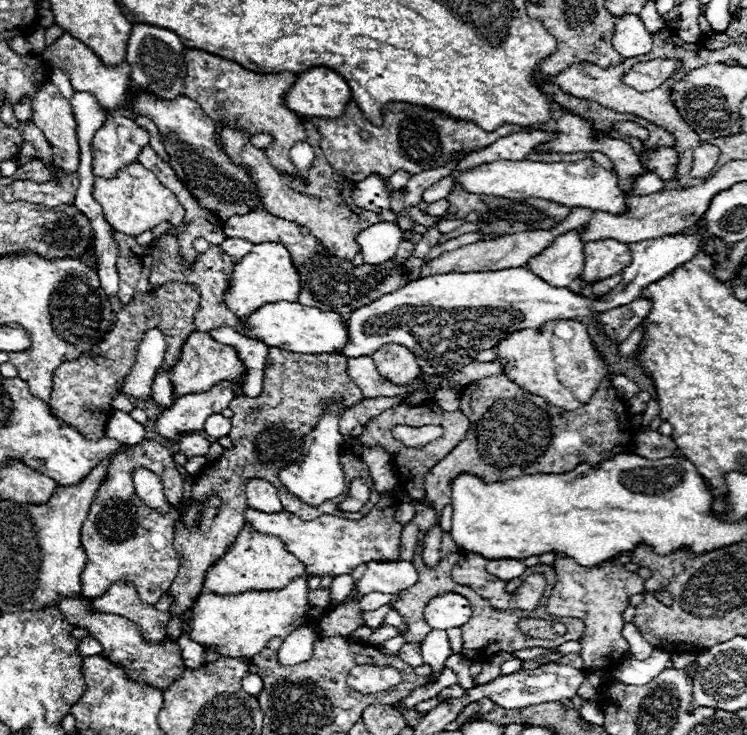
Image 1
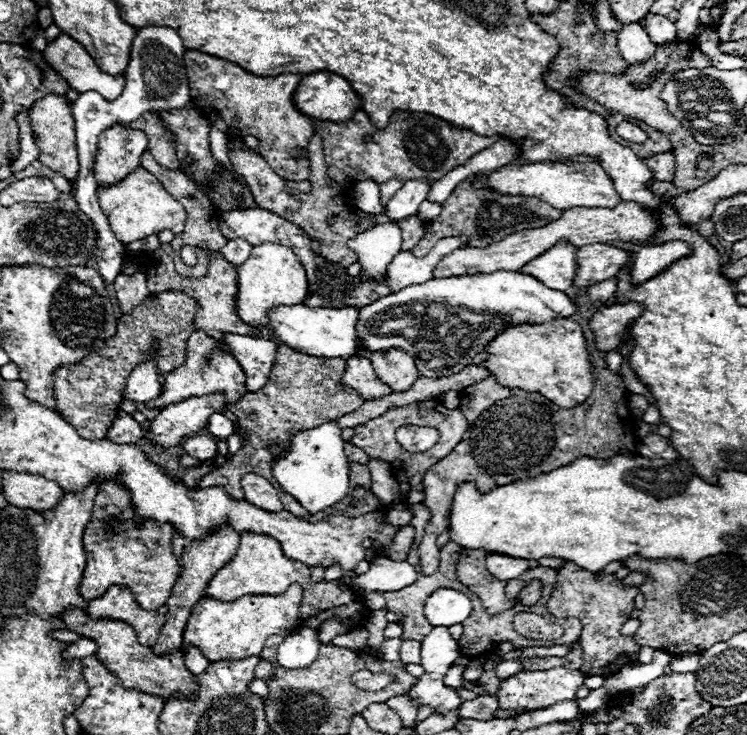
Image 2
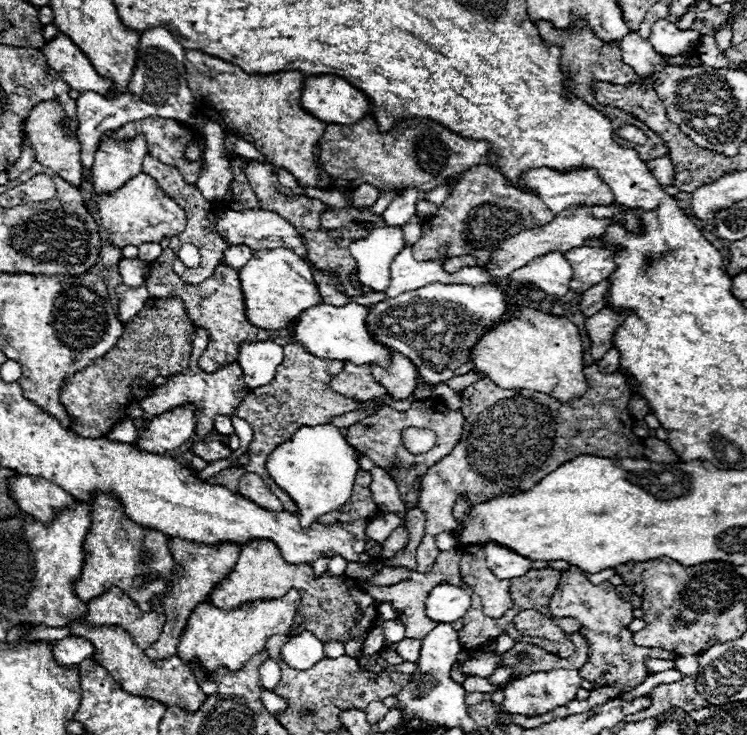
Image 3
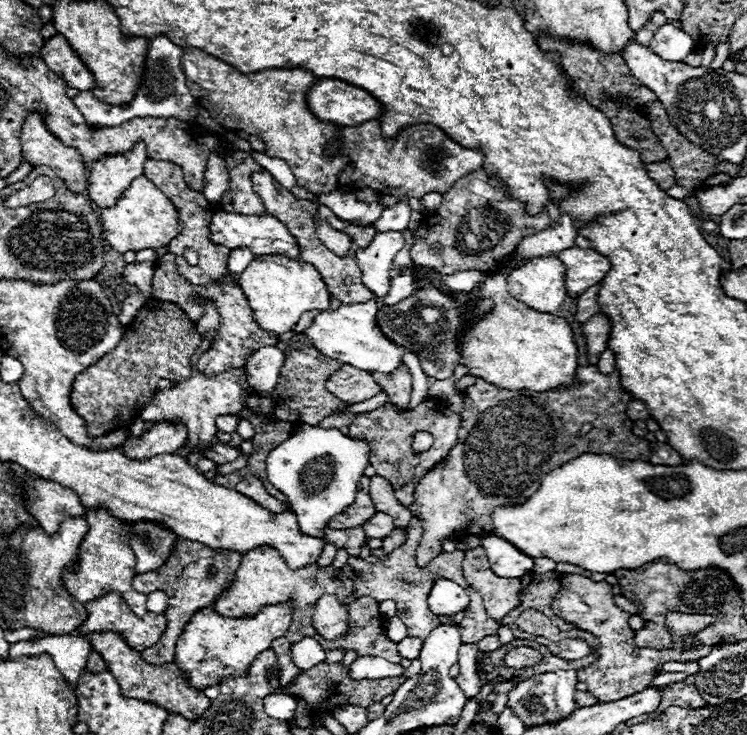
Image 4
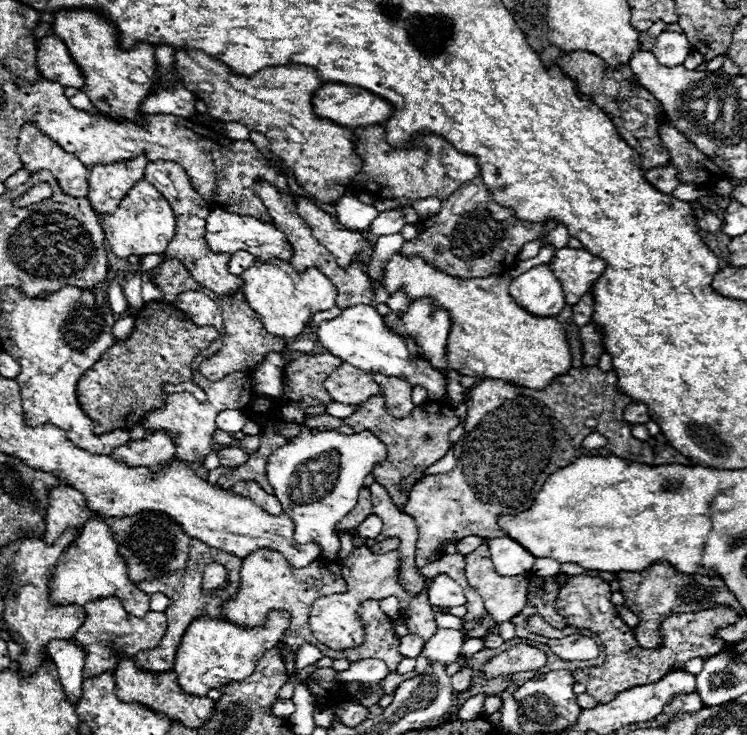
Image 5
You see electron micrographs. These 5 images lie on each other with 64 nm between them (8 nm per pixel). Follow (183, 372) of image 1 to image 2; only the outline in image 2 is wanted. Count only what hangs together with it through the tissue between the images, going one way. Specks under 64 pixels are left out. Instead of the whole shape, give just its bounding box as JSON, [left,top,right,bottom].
[144,330,248,408]

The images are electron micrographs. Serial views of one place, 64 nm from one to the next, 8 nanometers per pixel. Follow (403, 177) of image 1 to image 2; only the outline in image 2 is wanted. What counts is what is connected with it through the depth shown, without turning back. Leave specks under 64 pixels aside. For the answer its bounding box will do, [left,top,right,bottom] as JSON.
[380,180,402,204]

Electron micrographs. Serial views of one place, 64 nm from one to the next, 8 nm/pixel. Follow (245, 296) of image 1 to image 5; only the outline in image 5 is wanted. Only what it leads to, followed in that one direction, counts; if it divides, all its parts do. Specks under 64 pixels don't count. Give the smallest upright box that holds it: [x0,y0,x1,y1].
[242,262,336,338]

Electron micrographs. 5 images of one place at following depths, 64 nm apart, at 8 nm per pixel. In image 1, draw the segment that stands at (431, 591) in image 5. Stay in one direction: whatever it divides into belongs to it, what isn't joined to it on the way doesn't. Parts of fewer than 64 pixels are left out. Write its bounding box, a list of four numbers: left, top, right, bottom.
[424,592,472,630]

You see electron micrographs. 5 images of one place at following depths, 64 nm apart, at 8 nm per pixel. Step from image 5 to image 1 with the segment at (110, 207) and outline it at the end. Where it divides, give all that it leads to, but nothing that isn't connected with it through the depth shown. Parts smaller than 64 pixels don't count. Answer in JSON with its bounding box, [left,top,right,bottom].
[94,112,148,178]

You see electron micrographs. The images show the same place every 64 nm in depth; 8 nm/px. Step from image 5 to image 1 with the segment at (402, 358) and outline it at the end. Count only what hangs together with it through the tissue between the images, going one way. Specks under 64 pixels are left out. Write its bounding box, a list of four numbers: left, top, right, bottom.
[244,302,348,354]

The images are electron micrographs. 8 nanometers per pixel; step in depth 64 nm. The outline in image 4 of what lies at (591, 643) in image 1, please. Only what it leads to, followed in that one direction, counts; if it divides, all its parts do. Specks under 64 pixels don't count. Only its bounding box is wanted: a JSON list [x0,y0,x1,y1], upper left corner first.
[552,574,718,702]

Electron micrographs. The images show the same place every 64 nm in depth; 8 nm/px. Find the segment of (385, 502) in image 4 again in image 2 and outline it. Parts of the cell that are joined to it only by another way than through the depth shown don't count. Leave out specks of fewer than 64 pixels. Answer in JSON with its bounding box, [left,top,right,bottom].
[368,460,402,508]

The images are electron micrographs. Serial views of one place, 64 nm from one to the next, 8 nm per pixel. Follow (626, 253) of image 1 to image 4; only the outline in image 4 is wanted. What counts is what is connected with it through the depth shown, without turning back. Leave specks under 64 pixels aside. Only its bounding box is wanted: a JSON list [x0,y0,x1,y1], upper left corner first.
[556,248,610,298]

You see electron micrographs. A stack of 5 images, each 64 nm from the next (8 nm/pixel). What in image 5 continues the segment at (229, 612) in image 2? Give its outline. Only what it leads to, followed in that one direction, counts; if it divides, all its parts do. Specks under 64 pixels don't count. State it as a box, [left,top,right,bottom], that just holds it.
[174,610,290,696]

